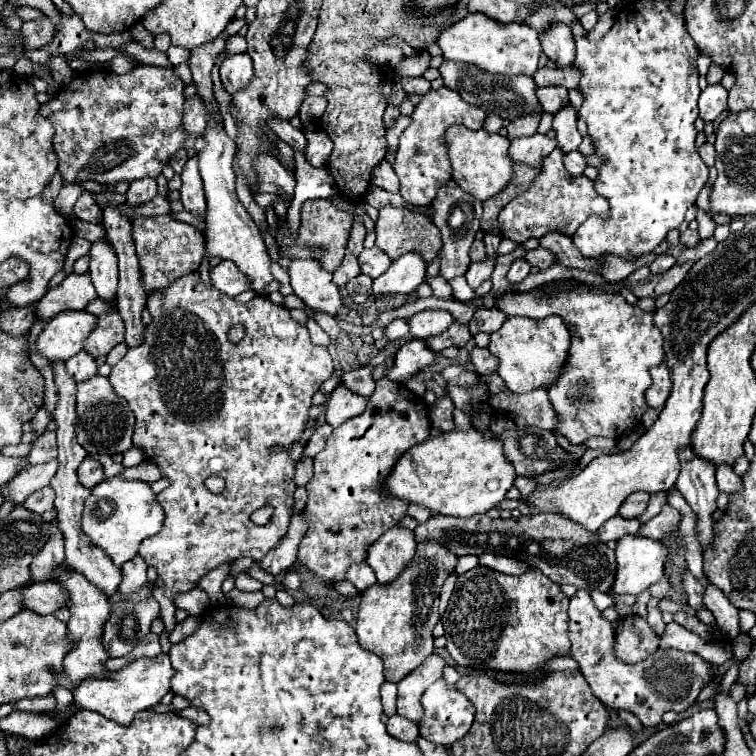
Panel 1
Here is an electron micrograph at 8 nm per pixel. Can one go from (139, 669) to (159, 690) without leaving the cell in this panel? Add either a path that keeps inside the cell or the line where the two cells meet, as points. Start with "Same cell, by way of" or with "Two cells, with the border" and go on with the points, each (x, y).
Same cell, by way of (141, 675), (153, 677)

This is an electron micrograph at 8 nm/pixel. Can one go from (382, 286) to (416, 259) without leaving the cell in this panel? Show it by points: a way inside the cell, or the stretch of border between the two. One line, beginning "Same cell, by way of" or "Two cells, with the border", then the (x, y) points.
Same cell, by way of (384, 289)

